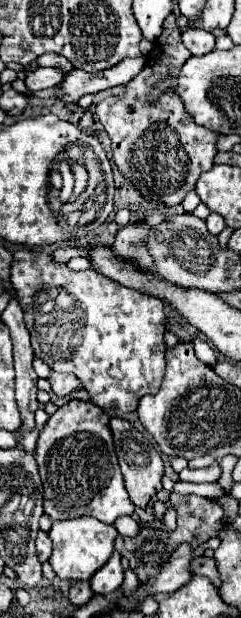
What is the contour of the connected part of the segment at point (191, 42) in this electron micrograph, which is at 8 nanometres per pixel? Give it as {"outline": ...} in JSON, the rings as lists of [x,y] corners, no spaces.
{"outline":[[[187,28],[183,34],[183,44],[189,48],[191,54],[203,56],[203,54],[209,54],[211,50],[215,50],[215,36],[205,30]]]}

